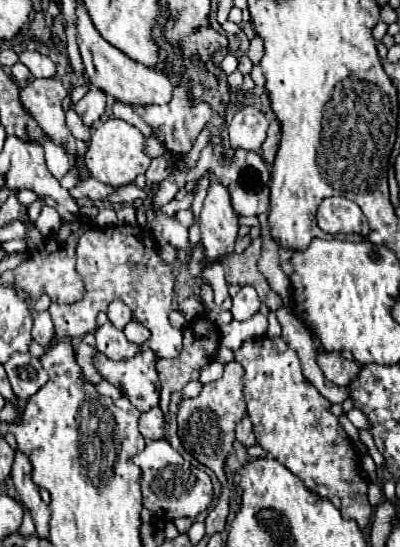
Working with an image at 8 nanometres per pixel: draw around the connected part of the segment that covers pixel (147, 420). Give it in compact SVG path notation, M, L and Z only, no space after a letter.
M158 407L142 413L140 433L144 439L162 439L164 437L164 415Z

